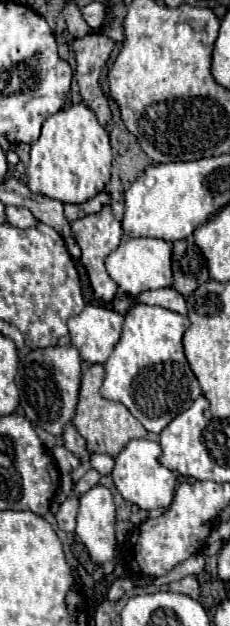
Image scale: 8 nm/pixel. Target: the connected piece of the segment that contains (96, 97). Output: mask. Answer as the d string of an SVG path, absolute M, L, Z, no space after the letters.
M88 34L80 40L74 40L70 44L70 48L72 48L74 60L76 60L78 72L74 76L78 80L80 94L90 104L90 108L98 116L100 124L106 126L106 122L110 120L112 114L108 108L108 100L100 90L98 78L100 78L104 64L110 58L114 42L104 34Z

